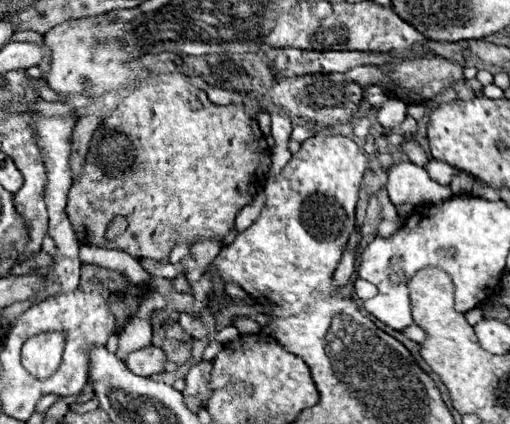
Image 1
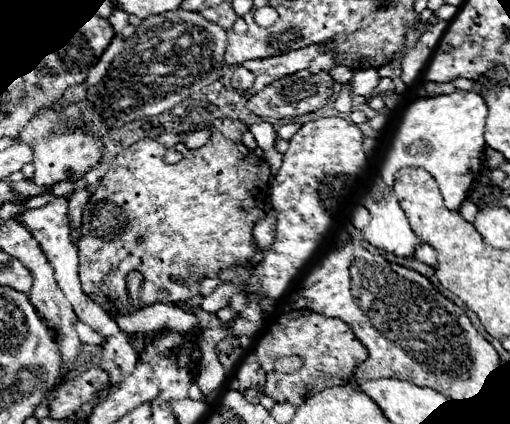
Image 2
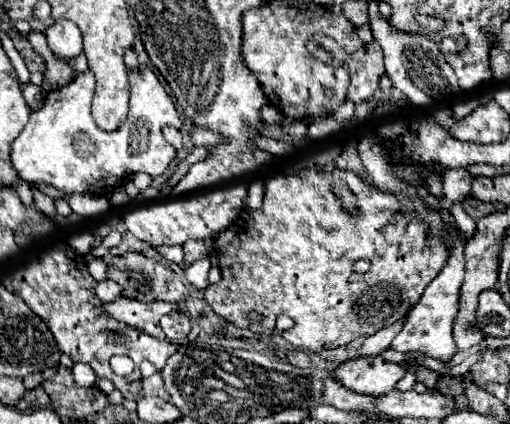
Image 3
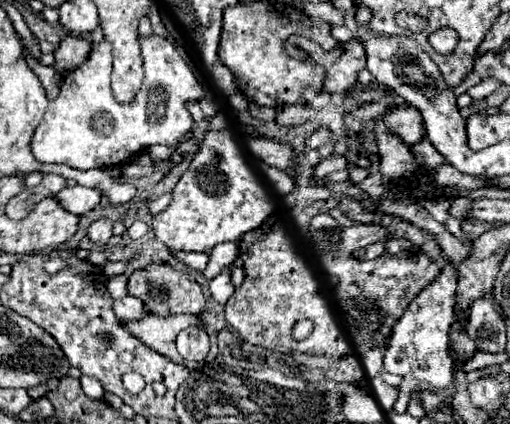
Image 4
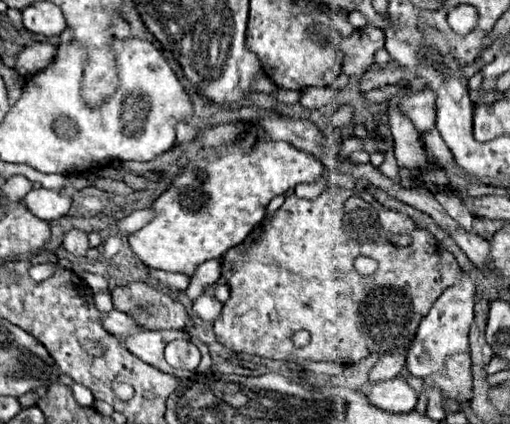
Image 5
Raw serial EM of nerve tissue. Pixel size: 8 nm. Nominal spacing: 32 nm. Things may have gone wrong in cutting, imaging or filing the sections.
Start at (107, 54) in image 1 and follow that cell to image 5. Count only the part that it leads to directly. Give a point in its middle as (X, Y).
(397, 396)

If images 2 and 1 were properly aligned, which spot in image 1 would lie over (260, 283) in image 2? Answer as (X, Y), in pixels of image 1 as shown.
(219, 265)

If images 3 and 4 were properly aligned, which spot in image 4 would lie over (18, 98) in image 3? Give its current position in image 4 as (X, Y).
(34, 82)

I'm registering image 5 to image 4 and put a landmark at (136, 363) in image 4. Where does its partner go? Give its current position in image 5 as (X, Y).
(124, 372)

